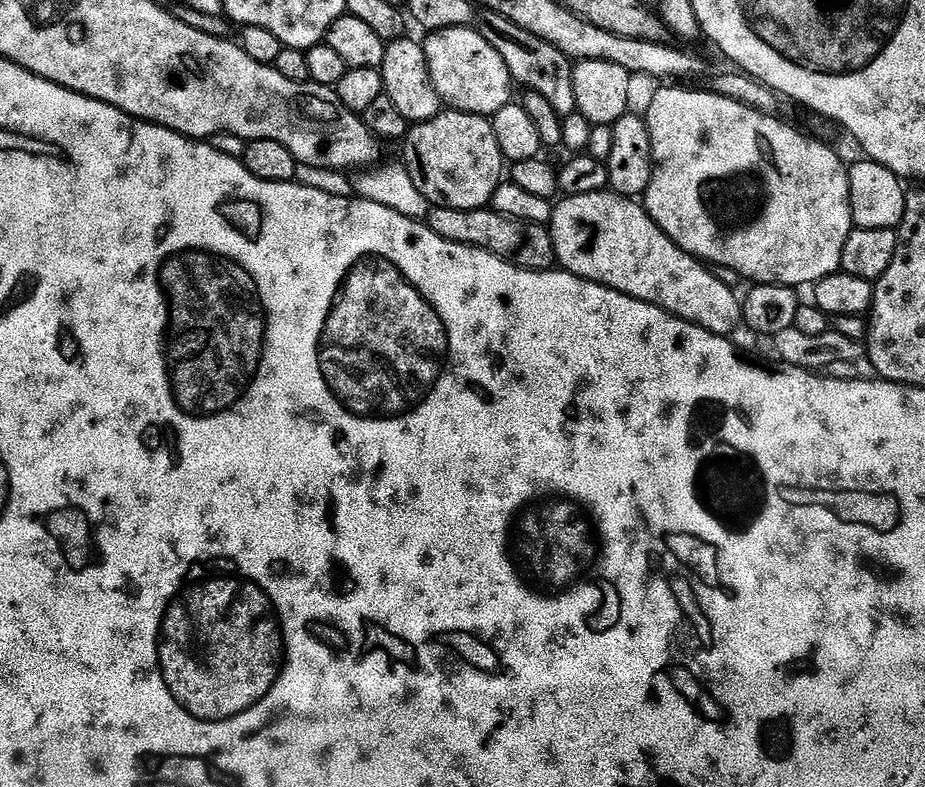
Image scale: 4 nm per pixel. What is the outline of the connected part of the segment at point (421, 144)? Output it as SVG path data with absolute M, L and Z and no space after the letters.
M441 110L437 116L431 116L429 120L423 120L421 124L412 124L409 132L404 136L404 157L402 163L407 168L410 178L414 182L414 186L418 186L418 190L428 199L429 205L438 208L453 208L454 210L474 210L475 208L487 208L490 204L491 194L496 185L501 183L502 173L506 168L504 156L500 153L498 146L498 138L494 138L494 130L492 129L491 119L487 116L475 116L472 112L458 112L455 110Z

